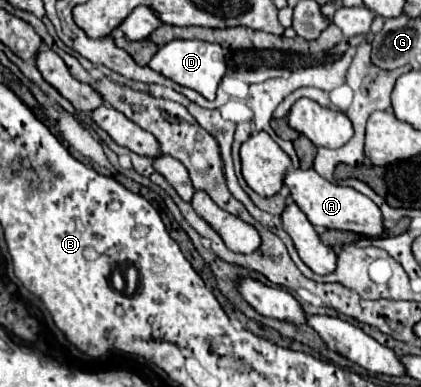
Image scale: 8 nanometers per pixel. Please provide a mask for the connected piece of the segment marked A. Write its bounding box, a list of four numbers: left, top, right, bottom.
[284,169,384,237]

